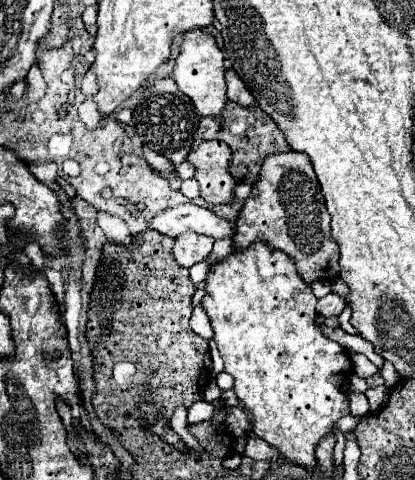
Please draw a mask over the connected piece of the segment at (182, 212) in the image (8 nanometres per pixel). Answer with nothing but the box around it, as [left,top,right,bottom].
[150,204,232,238]

